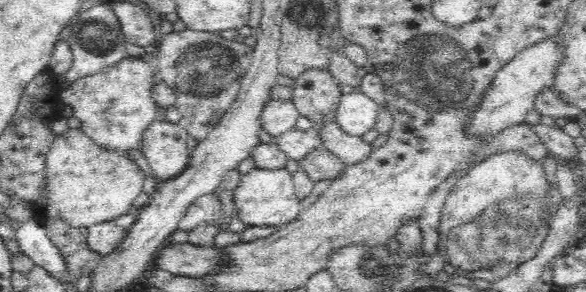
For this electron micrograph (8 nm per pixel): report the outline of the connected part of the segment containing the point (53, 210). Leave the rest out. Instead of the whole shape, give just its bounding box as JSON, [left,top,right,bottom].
[33,129,144,229]

